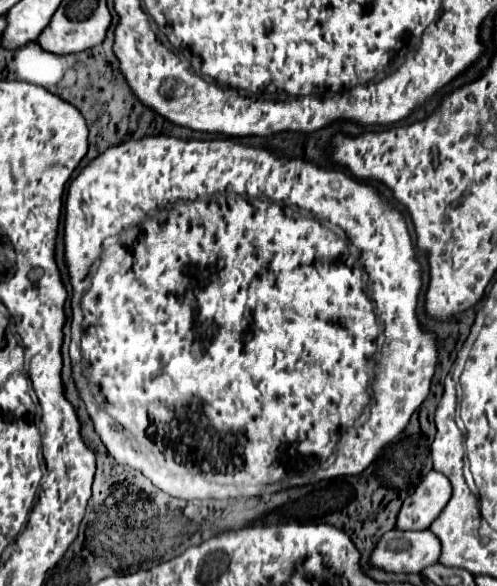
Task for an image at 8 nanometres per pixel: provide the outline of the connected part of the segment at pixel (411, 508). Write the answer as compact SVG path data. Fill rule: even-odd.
M432 470L418 484L414 494L410 494L406 502L402 502L402 510L398 512L398 518L396 518L396 528L398 530L428 528L438 518L442 508L448 504L450 496L452 496L452 486L448 478Z

